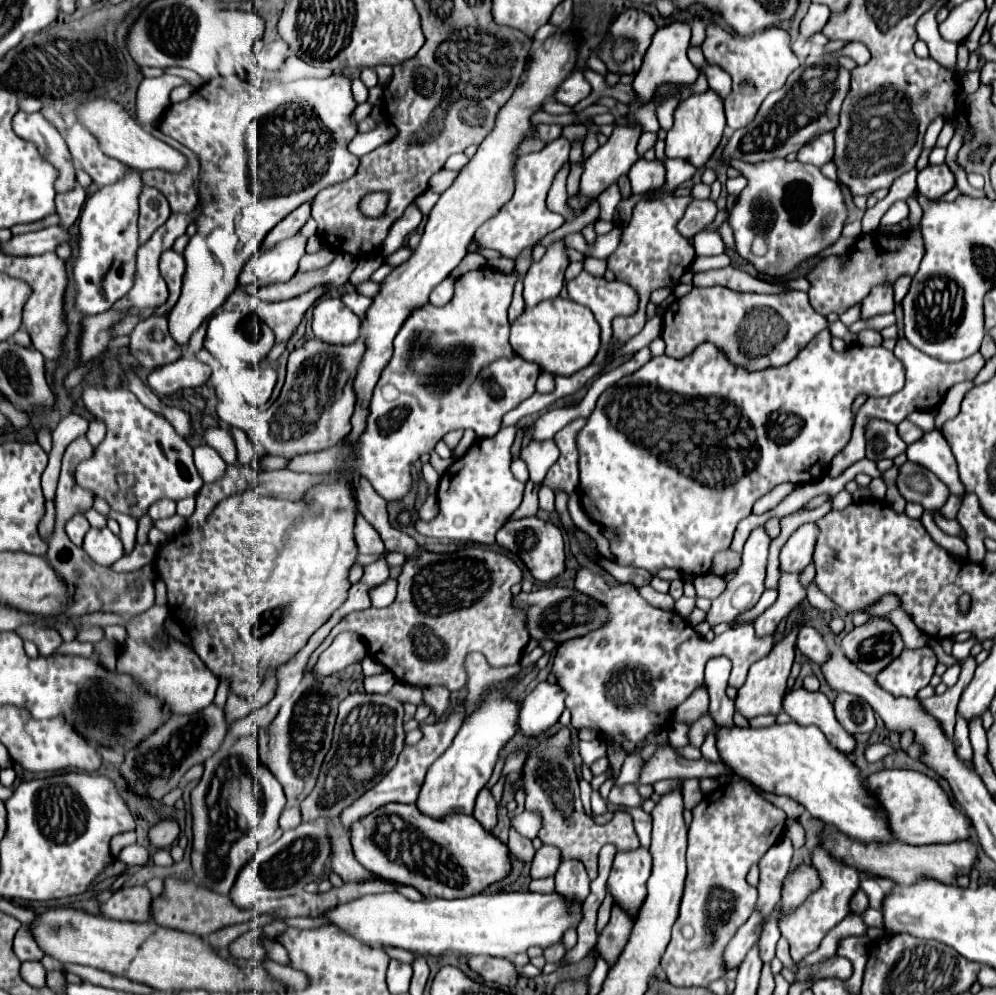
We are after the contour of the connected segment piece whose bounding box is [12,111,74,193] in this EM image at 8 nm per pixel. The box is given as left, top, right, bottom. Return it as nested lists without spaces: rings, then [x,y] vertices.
[[[18,111],[14,115],[14,131],[18,137],[32,141],[38,145],[40,153],[58,169],[56,191],[64,193],[74,185],[74,165],[72,155],[68,153],[68,145],[62,133],[42,115],[42,113],[24,113]]]

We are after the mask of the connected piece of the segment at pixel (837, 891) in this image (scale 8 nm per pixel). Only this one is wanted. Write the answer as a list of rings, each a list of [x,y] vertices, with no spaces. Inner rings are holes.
[[[822,845],[814,847],[814,851],[810,853],[810,863],[816,865],[816,869],[820,869],[820,879],[824,881],[824,885],[820,885],[820,889],[816,889],[816,893],[812,893],[812,897],[808,897],[808,901],[804,901],[800,911],[796,909],[792,913],[786,913],[780,919],[780,935],[788,939],[790,955],[794,961],[800,961],[808,953],[816,951],[820,941],[824,939],[824,935],[850,913],[848,901],[860,885],[860,877],[856,873],[856,869],[848,869],[846,865],[840,865],[840,861],[836,861],[832,857],[832,853],[828,853],[828,849],[824,849]]]

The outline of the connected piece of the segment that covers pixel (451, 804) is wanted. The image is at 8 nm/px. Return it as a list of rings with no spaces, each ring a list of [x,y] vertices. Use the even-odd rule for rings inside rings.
[[[494,689],[482,699],[482,705],[464,721],[464,725],[456,733],[446,753],[440,755],[434,761],[434,765],[428,769],[426,781],[416,801],[416,807],[424,815],[432,819],[444,819],[446,815],[452,815],[452,813],[468,815],[474,811],[476,795],[488,783],[500,749],[516,731],[514,725],[518,719],[518,711],[520,707],[514,699],[502,693],[496,693]]]

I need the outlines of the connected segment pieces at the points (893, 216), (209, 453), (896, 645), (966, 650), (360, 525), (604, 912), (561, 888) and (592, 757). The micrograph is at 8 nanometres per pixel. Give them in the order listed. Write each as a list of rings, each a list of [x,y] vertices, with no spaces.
[[[898,201],[898,203],[894,203],[894,205],[884,213],[880,225],[896,225],[896,223],[900,223],[904,217],[908,217],[908,205],[906,205],[904,201]]]
[[[208,445],[194,447],[194,463],[196,463],[196,469],[198,469],[204,483],[220,481],[226,473],[224,459]]]
[[[872,617],[842,639],[844,655],[864,673],[876,677],[902,649],[902,635],[886,617]]]
[[[970,637],[970,639],[964,641],[964,643],[954,643],[954,647],[952,647],[952,657],[954,657],[954,659],[966,659],[966,657],[970,655],[970,649],[972,649],[974,643],[978,643],[974,637]]]
[[[360,513],[356,515],[354,541],[356,541],[358,555],[382,555],[386,551],[376,529],[368,521],[364,521],[364,517]]]
[[[606,885],[606,896],[604,901],[602,901],[602,905],[600,905],[600,911],[598,911],[598,925],[596,925],[598,931],[602,931],[604,925],[608,923],[608,919],[610,919],[610,907],[612,907],[612,897],[610,897],[610,892]]]
[[[562,861],[556,871],[556,891],[564,897],[588,897],[590,877],[580,861]]]
[[[592,739],[592,741],[580,741],[580,755],[584,759],[584,765],[592,765],[596,759],[606,757],[606,743],[602,739]]]

